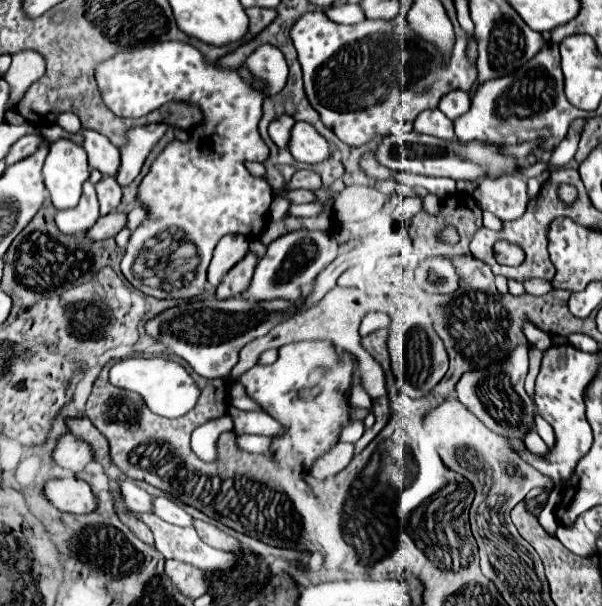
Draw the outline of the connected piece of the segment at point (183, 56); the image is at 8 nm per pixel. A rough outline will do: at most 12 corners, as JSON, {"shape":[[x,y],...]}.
{"shape":[[186,43],[96,67],[106,107],[204,121],[140,183],[124,277],[192,299],[224,235],[258,239],[262,95]]}

